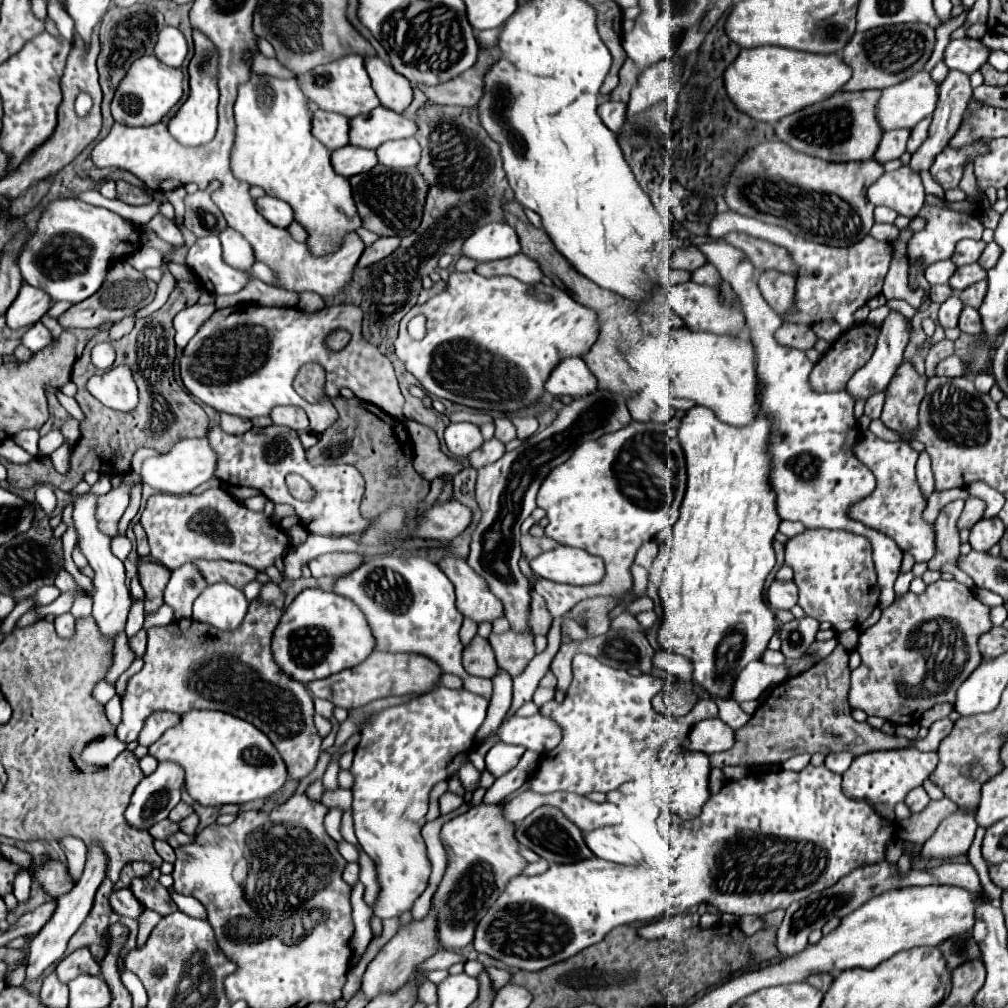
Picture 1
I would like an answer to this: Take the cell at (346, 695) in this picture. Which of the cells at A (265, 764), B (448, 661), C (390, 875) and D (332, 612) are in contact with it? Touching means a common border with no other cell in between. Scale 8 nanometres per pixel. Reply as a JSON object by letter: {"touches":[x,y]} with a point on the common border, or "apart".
{"A":"apart","B":{"touches":[414,653]},"C":{"touches":[429,691]},"D":{"touches":[341,670]}}

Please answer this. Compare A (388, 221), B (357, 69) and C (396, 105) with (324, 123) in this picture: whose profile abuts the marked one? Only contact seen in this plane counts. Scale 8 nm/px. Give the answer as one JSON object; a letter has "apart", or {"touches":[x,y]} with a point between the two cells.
{"A":"apart","B":{"touches":[335,112]},"C":"apart"}

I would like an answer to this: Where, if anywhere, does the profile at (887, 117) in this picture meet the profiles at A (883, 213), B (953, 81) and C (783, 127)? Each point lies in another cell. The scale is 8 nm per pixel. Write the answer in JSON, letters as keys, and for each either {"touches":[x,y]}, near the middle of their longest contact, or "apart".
{"A":"apart","B":{"touches":[936,102]},"C":{"touches":[874,112]}}

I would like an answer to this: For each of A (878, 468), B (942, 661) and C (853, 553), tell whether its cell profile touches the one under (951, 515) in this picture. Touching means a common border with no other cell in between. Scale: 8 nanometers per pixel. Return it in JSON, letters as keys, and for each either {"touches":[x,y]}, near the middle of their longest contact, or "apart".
{"A":{"touches":[935,543]},"B":{"touches":[963,584]},"C":"apart"}

